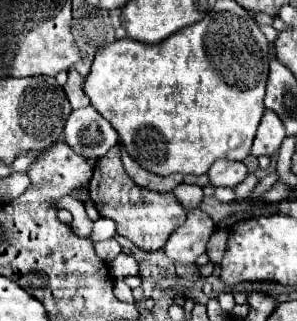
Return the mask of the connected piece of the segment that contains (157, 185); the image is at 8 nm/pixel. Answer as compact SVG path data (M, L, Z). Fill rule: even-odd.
M121 145L121 159L123 159L123 167L125 167L127 175L129 175L139 187L165 193L165 191L173 191L179 183L183 183L183 175L179 175L179 173L177 173L177 175L161 177L161 175L153 175L153 173L149 173L149 171L145 171L143 167L139 167L139 165L125 153L125 147L123 147L123 145Z

